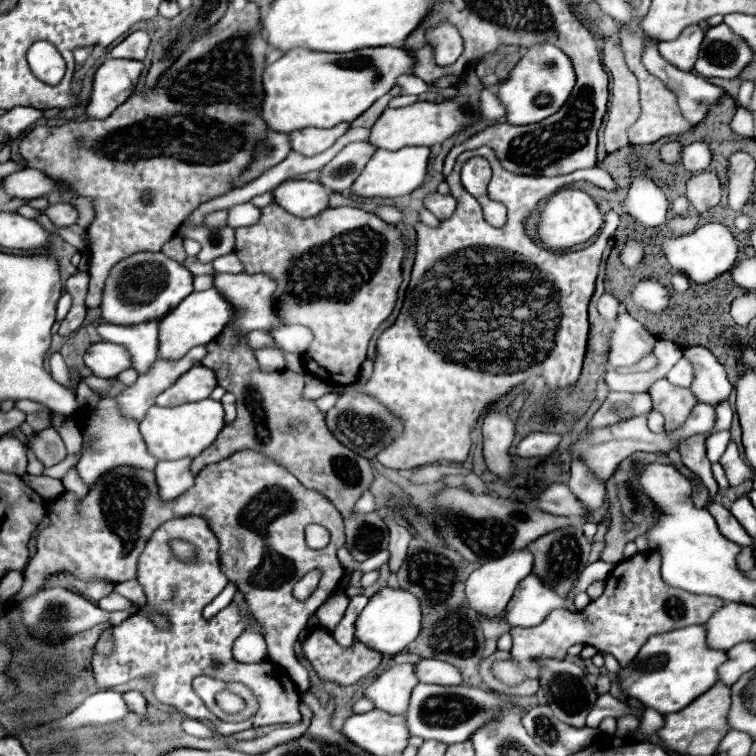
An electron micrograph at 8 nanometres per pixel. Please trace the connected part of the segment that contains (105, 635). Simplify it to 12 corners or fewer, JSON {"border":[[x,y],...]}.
{"border":[[106,628],[96,642],[102,656],[112,654],[112,628]]}

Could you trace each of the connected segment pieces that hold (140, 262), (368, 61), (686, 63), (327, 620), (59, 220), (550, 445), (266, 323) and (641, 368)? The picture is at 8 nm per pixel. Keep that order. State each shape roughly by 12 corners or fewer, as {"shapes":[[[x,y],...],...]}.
{"shapes":[[[162,252],[120,260],[102,320],[162,320],[192,292],[192,274]],[[294,48],[264,70],[276,132],[352,122],[396,78],[406,48]],[[690,26],[658,50],[676,68],[692,70],[702,38]],[[334,592],[316,612],[320,626],[332,632],[350,598]],[[52,204],[46,216],[58,228],[78,222],[72,204]],[[528,434],[514,454],[522,458],[548,456],[560,434]],[[216,274],[240,330],[284,326],[274,312],[274,278]],[[644,356],[638,364],[624,372],[648,372],[656,368],[656,356]]]}

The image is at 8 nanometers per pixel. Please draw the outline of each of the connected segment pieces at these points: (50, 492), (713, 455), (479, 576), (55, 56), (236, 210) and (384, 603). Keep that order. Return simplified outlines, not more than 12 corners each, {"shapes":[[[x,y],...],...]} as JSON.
{"shapes":[[[46,476],[22,478],[44,500],[52,502],[62,494],[62,482]],[[730,432],[712,434],[706,440],[708,458],[718,462],[730,442]],[[534,558],[488,560],[466,582],[470,608],[502,616]],[[46,41],[27,52],[32,72],[46,84],[58,84],[66,64]],[[250,202],[228,208],[230,228],[256,224],[260,210]],[[382,588],[356,622],[356,640],[388,656],[422,628],[414,594]]]}

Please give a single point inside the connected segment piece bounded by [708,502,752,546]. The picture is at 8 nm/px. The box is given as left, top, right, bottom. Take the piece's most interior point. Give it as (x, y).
(727, 524)

